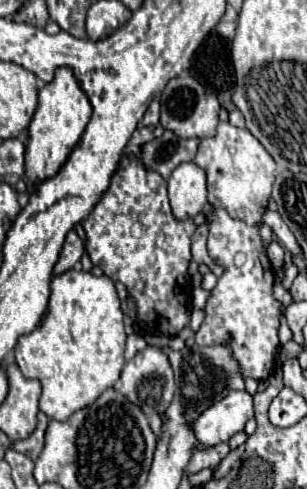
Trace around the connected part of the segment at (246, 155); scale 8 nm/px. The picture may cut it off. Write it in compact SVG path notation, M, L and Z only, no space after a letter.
M221 122L215 136L201 140L193 162L207 172L207 200L213 208L225 208L231 218L247 224L261 222L271 196L277 164L247 128L235 128L229 122Z

